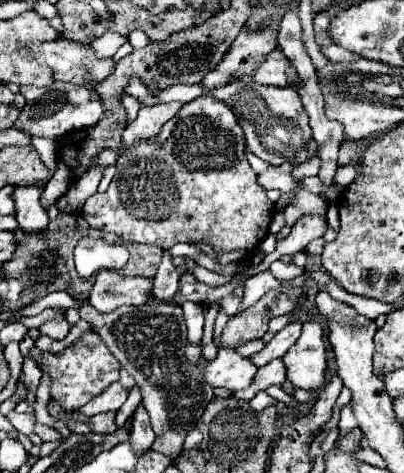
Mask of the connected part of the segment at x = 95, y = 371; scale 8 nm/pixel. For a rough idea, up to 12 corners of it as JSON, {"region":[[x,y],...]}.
{"region":[[94,333],[60,355],[30,355],[50,395],[80,409],[118,381],[118,359]]}

